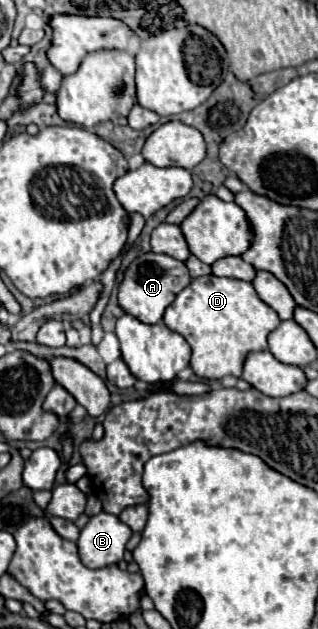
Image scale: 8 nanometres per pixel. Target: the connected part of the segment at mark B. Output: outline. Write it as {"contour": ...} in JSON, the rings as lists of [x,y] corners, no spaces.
{"contour":[[[101,511],[99,515],[93,515],[81,529],[77,539],[79,557],[89,569],[119,563],[123,559],[129,537],[131,529],[117,515]]]}

